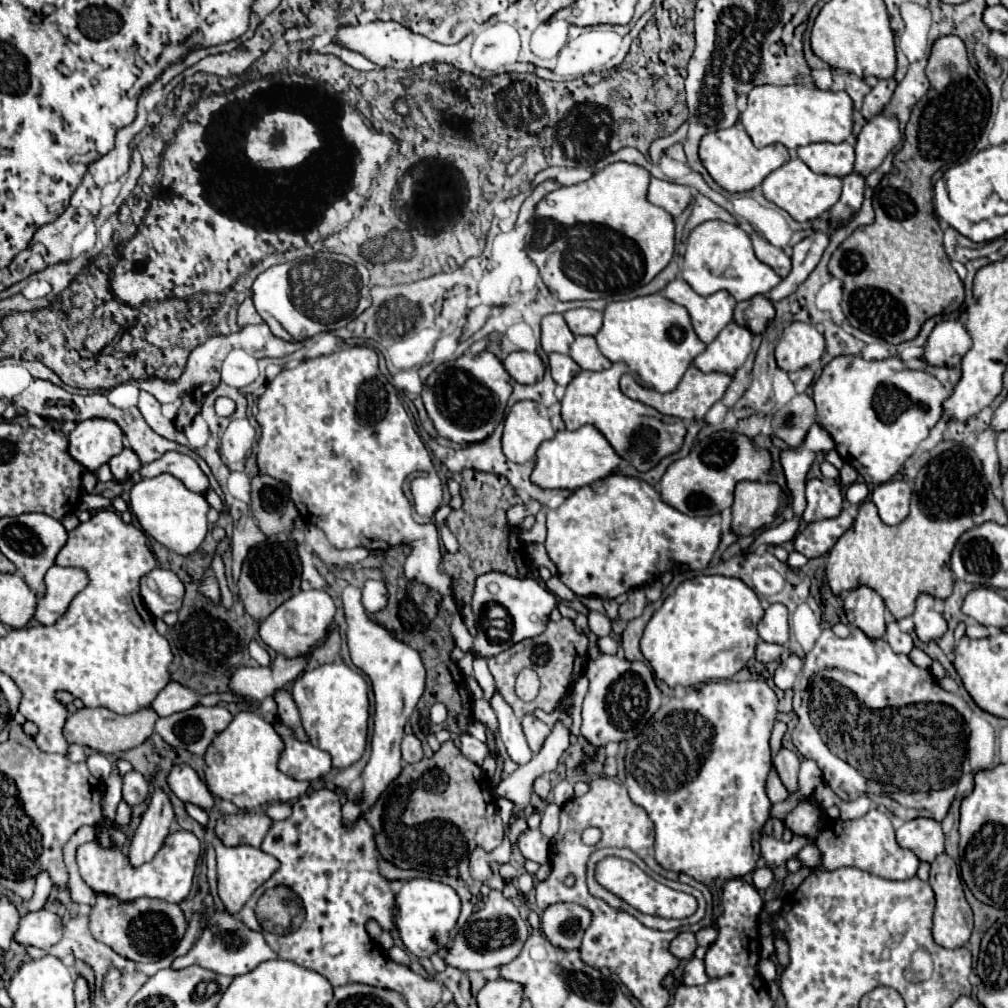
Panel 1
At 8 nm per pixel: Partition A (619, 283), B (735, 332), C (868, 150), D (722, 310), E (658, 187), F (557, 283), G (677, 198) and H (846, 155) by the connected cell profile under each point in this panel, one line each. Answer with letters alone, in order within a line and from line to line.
A F
B
C
D
E G
H

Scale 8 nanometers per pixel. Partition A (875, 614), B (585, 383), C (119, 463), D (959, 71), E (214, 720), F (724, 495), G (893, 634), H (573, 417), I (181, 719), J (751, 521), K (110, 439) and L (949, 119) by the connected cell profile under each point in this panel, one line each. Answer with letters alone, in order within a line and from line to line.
A
B H
C
D L
E I
F
G
J
K

